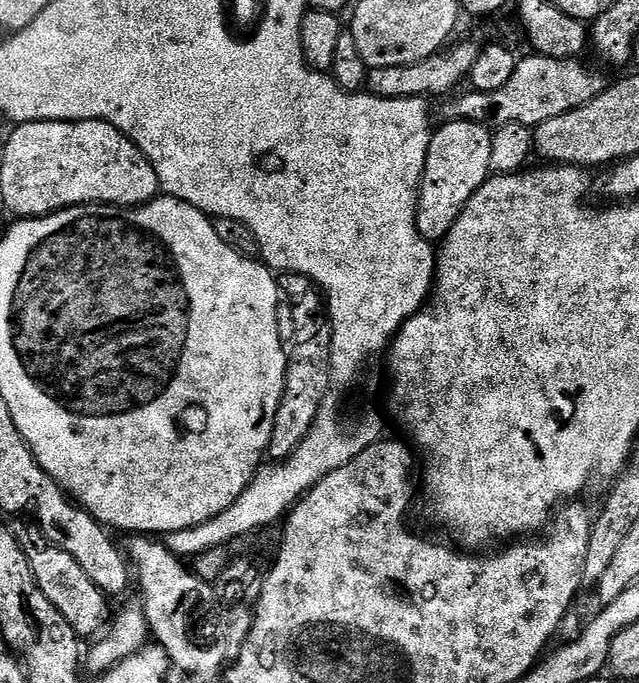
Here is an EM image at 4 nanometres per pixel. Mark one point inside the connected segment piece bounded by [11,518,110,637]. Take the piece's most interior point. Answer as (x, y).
(79, 600)

